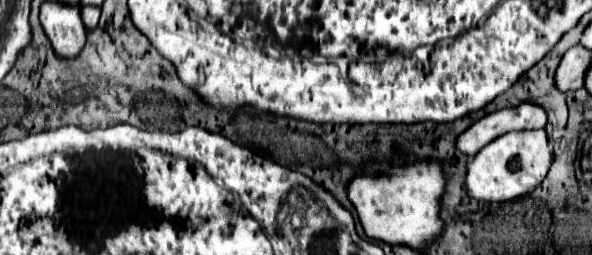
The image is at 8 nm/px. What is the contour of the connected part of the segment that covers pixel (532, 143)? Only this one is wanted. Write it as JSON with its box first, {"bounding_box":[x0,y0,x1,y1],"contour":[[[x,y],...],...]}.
{"bounding_box":[465,129,551,201],"contour":[[[545,129],[511,131],[485,145],[475,157],[467,161],[465,189],[469,197],[479,201],[511,201],[531,193],[547,175],[551,151]]]}

